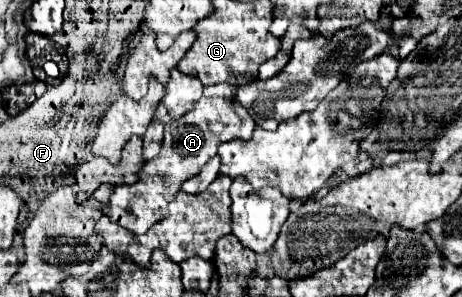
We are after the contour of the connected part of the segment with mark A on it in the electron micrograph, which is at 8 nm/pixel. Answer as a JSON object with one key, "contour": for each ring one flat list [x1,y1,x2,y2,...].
{"contour":[[202,97,194,103,194,109,186,113,180,121,174,121,164,131,162,151,156,159,146,161,140,173,140,181,134,185,118,185,112,191,110,203,102,209,110,221,126,227,128,231,140,235,146,233,154,223,162,221,168,213,168,203,180,191,182,183,194,177,210,157,216,155,220,143,234,137,250,139,254,131,254,121,250,113,236,99,222,97]]}

